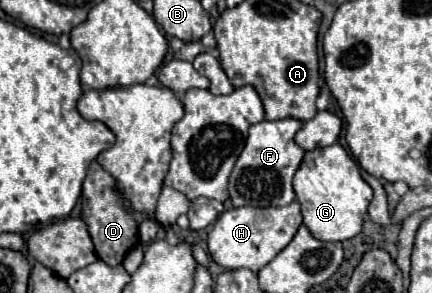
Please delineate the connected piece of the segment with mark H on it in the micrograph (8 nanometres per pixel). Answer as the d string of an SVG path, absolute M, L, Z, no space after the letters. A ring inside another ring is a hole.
M291 202L287 206L269 206L269 208L253 208L241 206L225 210L213 224L213 230L207 236L211 258L223 268L249 268L251 272L259 272L267 262L271 262L295 236L301 226L301 206L299 202Z

